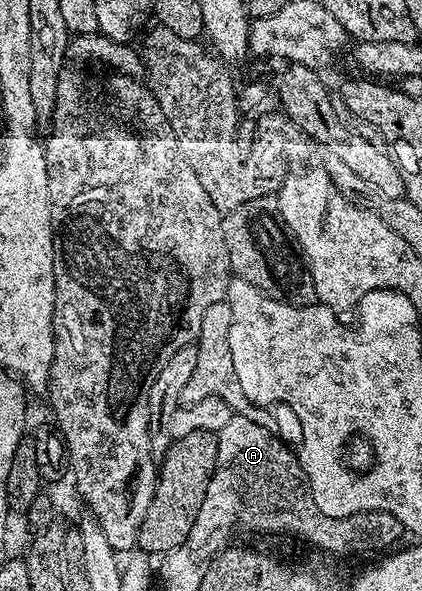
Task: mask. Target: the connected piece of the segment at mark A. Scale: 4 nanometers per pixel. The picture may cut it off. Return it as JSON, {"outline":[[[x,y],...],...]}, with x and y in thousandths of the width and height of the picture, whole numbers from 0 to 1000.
{"outline":[[[552,702],[545,716],[521,726],[512,795],[498,810],[498,824],[488,824],[488,844],[479,844],[479,858],[469,858],[469,878],[445,907],[443,924],[462,937],[519,936],[552,914],[550,900],[559,888],[571,888],[578,895],[621,895],[630,902],[673,902],[680,895],[694,895],[720,909],[742,909],[773,934],[799,936],[806,942],[834,942],[841,936],[898,937],[950,920],[948,907],[960,907],[962,898],[953,885],[943,885],[943,878],[934,878],[934,871],[922,868],[867,865],[827,875],[763,875],[754,858],[739,851],[730,807],[720,802],[709,772],[694,761],[690,766],[645,729],[637,721],[614,719],[602,716],[602,709],[566,702]]]}

